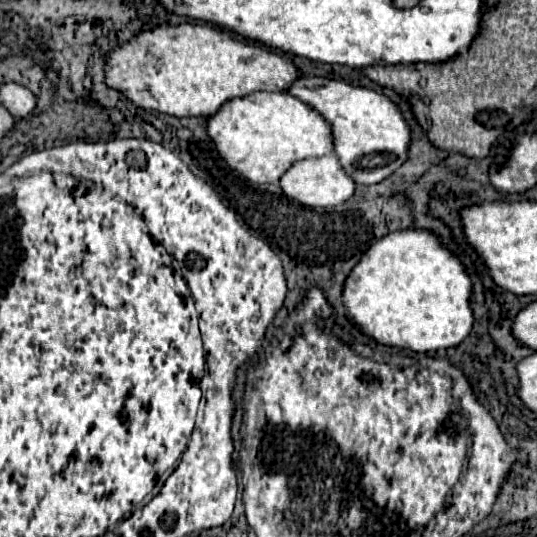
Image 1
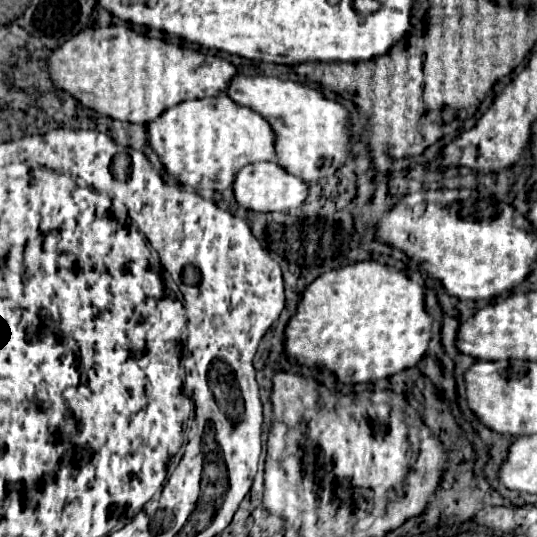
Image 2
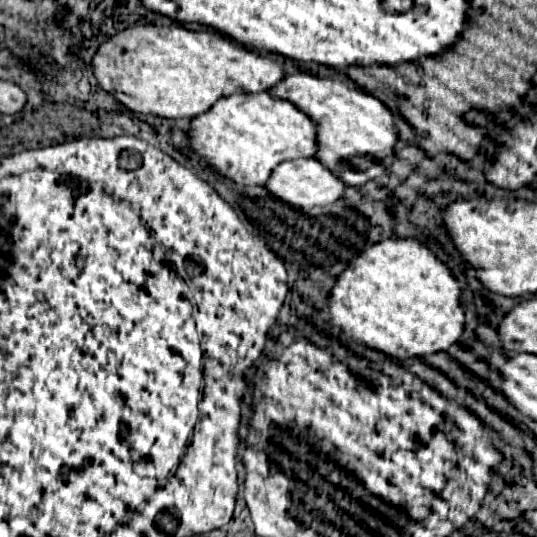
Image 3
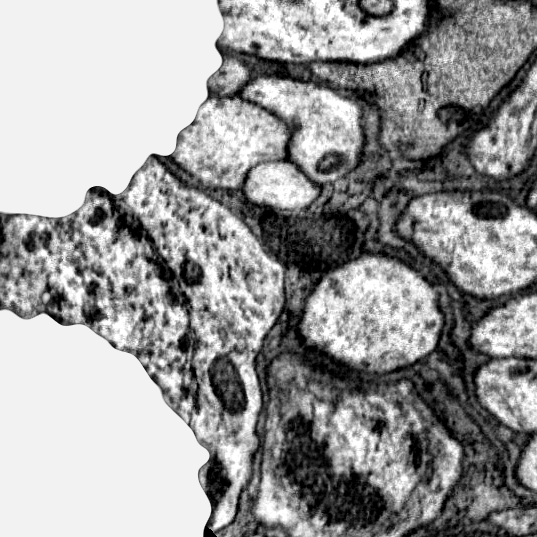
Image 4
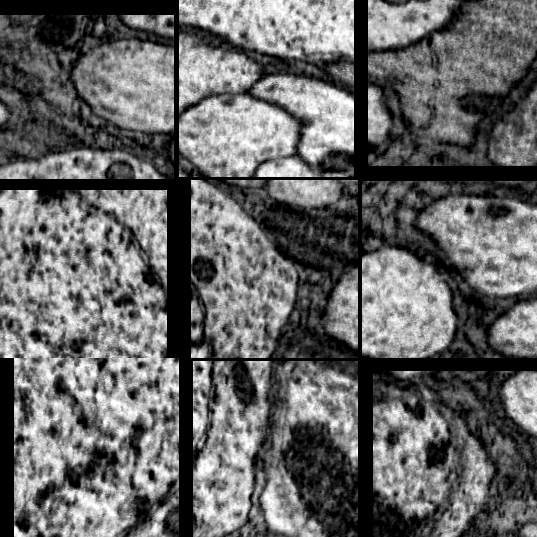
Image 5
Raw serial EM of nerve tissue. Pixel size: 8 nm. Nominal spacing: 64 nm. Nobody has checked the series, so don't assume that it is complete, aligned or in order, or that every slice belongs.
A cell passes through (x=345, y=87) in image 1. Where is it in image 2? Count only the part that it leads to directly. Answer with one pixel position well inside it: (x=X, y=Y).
(x=313, y=133)

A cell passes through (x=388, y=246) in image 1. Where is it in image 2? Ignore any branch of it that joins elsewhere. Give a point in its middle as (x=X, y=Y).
(x=365, y=321)

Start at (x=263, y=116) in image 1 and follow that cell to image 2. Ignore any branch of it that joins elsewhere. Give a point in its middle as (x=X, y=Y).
(x=203, y=143)

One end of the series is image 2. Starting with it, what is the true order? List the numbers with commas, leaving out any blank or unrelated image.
2, 4, 5, 3, 1

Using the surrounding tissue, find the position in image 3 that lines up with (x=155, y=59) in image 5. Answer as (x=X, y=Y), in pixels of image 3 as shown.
(x=161, y=45)

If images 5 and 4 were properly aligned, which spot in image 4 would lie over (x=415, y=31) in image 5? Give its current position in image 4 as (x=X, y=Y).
(x=405, y=45)

